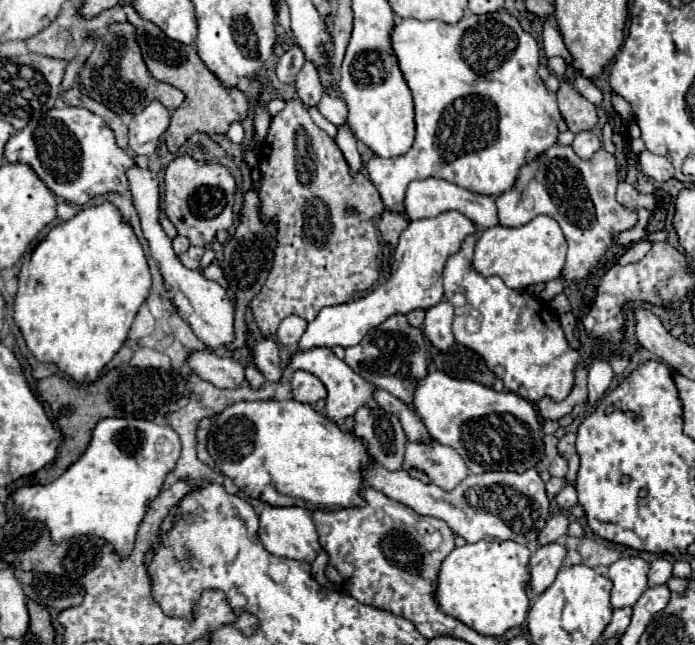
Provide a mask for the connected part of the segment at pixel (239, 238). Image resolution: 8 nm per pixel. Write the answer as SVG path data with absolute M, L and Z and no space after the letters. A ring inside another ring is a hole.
M249 191L245 195L243 201L243 211L241 211L241 223L235 229L235 235L225 243L223 249L223 271L229 283L229 289L235 293L237 303L235 303L235 341L227 347L227 349L239 349L245 345L245 309L249 305L249 301L253 299L253 295L257 295L257 291L261 291L267 275L269 275L269 267L271 267L271 257L273 257L273 235L275 235L275 227L265 225L259 219L259 197L255 191Z

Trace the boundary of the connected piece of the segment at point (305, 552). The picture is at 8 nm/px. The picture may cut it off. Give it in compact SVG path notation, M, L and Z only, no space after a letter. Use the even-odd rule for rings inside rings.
M265 505L263 513L259 515L259 539L267 553L277 557L307 561L307 563L313 563L319 551L323 549L319 543L315 523L311 519L311 511L301 507L267 507Z

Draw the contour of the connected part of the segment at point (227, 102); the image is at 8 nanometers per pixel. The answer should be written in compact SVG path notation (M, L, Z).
M125 5L125 13L127 13L129 23L133 23L137 27L137 43L143 51L143 59L145 59L151 75L157 81L169 83L169 85L173 85L173 87L177 87L185 93L185 103L179 109L175 109L175 113L171 115L169 131L165 133L165 143L167 143L167 147L173 155L179 153L179 149L185 145L185 141L193 133L225 135L229 131L231 123L247 119L249 105L247 105L245 95L239 89L225 91L225 87L221 87L219 79L199 59L195 45L181 45L177 41L167 39L165 33L157 25L141 19L133 11L133 7L129 7L129 5Z

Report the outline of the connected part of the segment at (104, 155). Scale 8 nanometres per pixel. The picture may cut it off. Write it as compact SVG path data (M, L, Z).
M83 107L47 111L41 119L35 119L9 139L5 145L5 159L31 165L57 197L77 205L109 191L127 191L125 171L135 163L125 149L117 147L115 135L105 121Z

